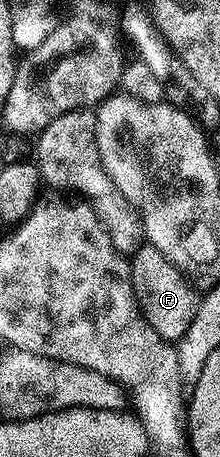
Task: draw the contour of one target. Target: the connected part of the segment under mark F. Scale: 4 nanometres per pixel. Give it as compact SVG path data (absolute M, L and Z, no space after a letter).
M143 245L139 250L133 252L131 256L131 274L133 276L133 288L137 294L137 303L145 315L145 319L159 333L159 337L170 341L180 341L187 333L191 321L197 312L199 302L198 292L194 284L186 276L181 274L181 270L159 249Z

